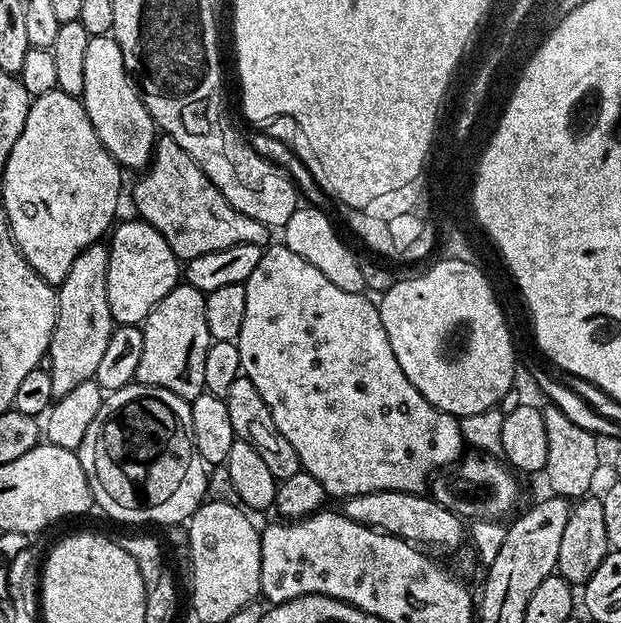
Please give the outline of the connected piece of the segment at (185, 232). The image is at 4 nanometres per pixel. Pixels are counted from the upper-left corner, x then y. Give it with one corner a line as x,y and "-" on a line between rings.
159,136
155,139
155,150
151,154
151,160
147,163
145,169
138,175
135,187
131,190
131,198
135,201
135,210
140,219
148,222
161,236
165,236
165,244
173,248
176,258
180,260
190,260
197,256
205,256
205,252
221,252
221,248
233,248
233,244
257,244
261,247
268,245
269,228
233,208
225,196
221,196
219,189
211,183
209,176
201,172
201,168
177,144
177,140
166,136

